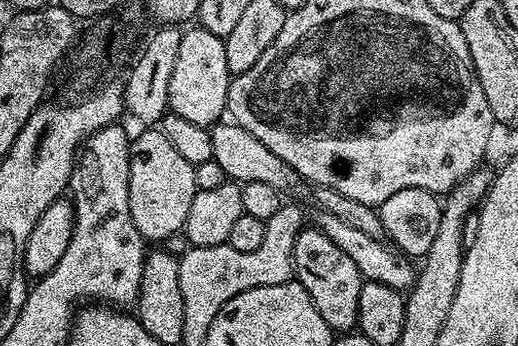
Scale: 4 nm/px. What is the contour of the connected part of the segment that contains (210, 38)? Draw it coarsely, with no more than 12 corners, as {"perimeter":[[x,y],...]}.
{"perimeter":[[184,31],[168,110],[211,128],[225,118],[233,74],[224,39]]}

